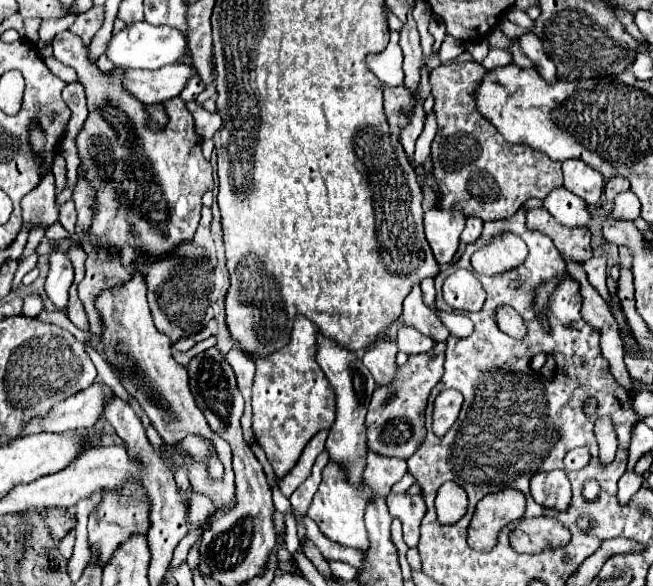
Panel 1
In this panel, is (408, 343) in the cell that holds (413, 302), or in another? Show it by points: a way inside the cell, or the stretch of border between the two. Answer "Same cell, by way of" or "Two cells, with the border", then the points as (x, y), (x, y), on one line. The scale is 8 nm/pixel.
Two cells, with the border (403, 322), (412, 325), (412, 328), (418, 329), (418, 332), (424, 333), (426, 336), (432, 337), (436, 341), (436, 343)

